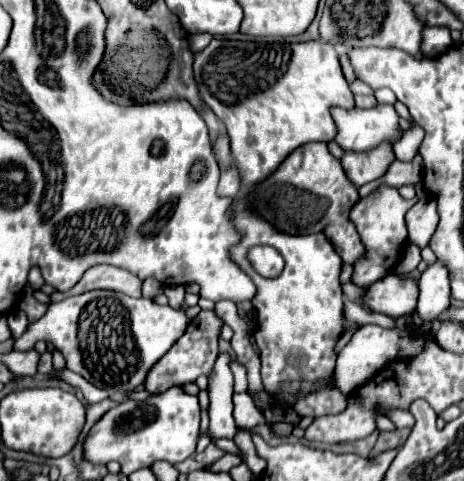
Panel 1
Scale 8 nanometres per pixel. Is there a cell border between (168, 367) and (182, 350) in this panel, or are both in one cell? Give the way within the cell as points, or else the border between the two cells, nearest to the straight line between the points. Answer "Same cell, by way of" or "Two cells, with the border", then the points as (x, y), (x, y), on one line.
Same cell, by way of (176, 359)

